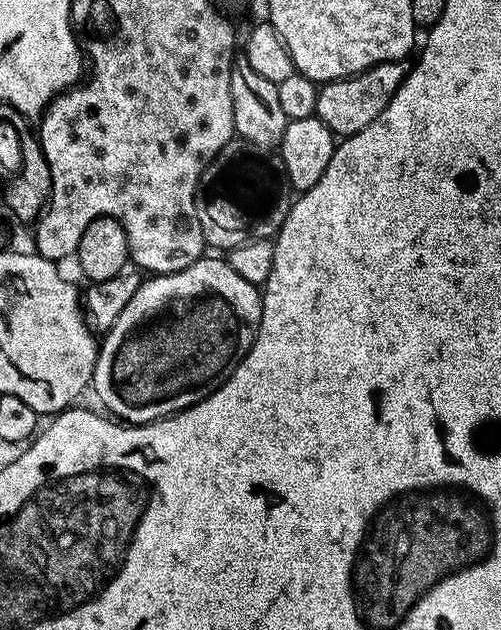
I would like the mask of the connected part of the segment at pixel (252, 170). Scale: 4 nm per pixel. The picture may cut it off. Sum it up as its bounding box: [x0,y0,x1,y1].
[196,138,292,250]

